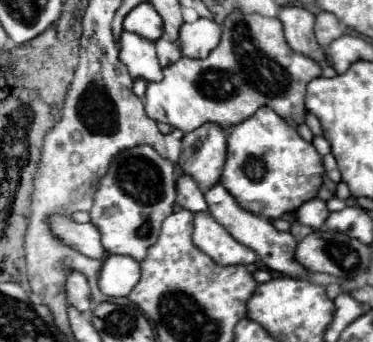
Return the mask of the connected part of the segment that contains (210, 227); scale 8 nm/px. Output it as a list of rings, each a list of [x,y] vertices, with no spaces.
[[[195,213],[193,227],[193,243],[213,261],[221,265],[251,265],[257,261],[257,253],[233,239],[209,213]]]

